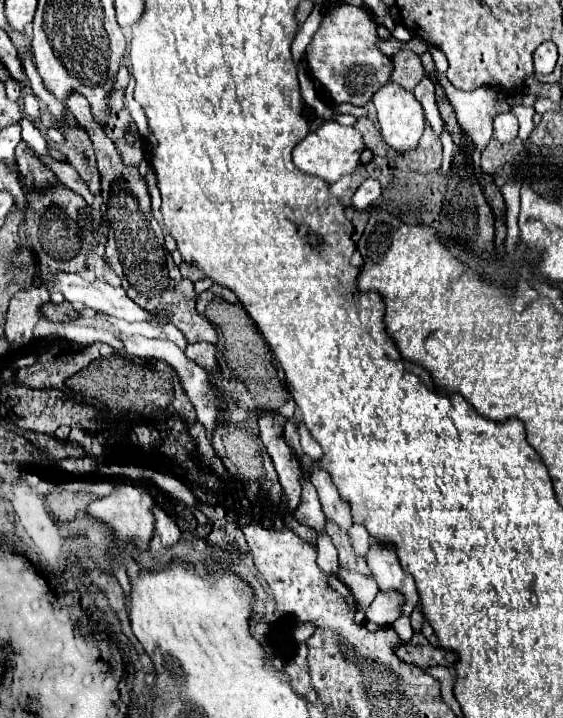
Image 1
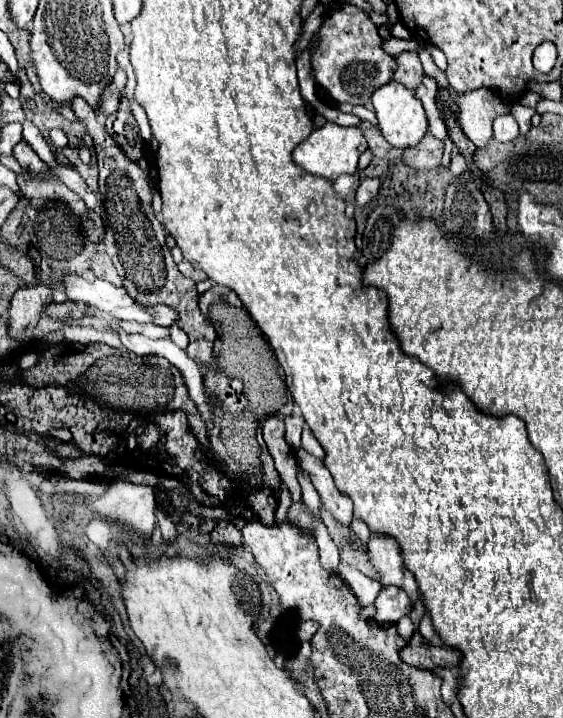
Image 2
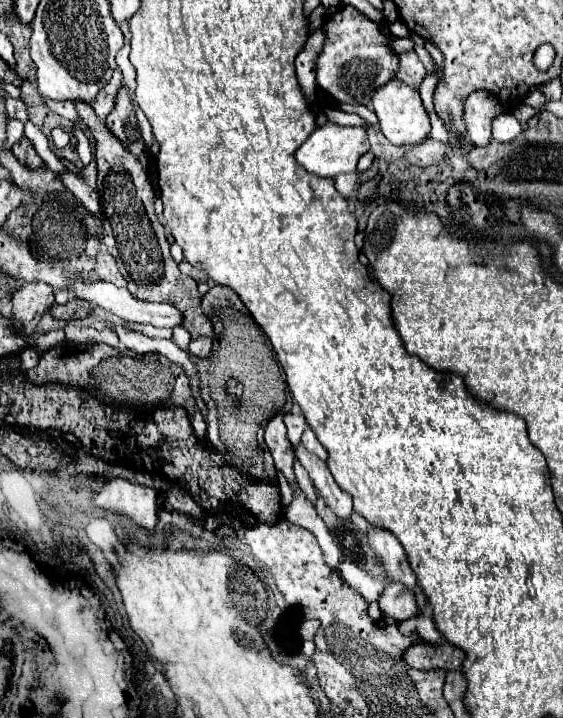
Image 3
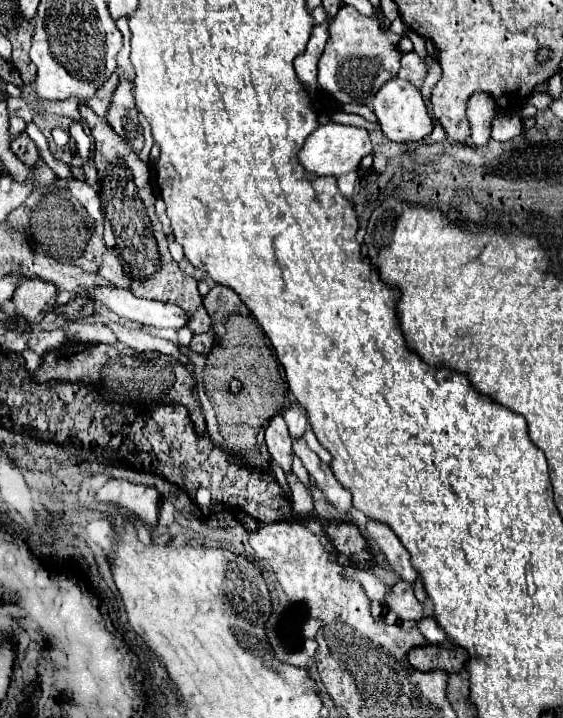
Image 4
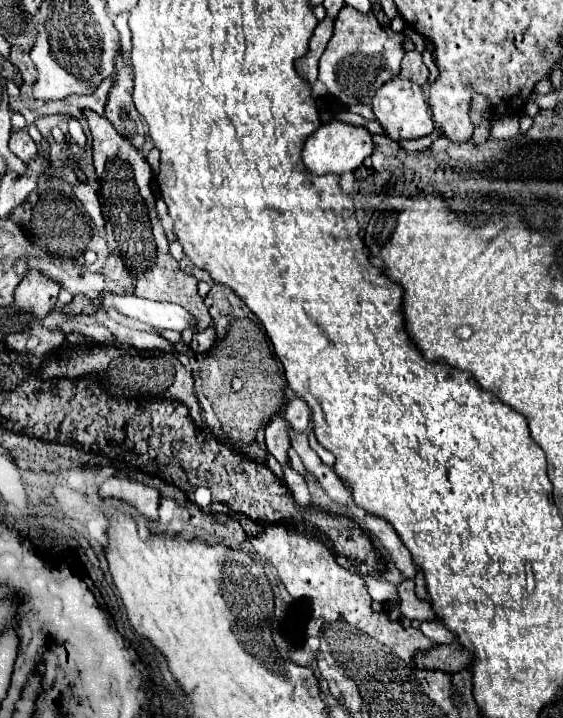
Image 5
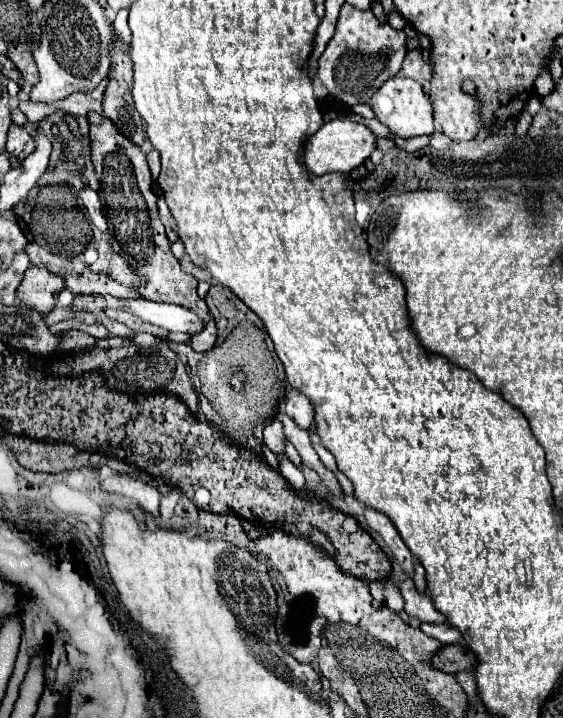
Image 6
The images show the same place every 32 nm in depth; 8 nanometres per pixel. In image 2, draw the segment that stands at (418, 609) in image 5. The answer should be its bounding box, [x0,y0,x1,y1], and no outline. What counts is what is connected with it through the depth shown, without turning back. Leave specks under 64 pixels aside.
[376,586,412,624]

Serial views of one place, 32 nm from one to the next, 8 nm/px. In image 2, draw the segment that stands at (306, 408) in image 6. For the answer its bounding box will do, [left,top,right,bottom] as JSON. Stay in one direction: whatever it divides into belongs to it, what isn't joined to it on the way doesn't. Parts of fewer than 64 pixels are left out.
[284,414,304,450]

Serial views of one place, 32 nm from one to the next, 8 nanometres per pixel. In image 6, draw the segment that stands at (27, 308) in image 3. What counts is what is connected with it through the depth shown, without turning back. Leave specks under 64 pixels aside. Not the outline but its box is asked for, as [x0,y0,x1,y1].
[18,266,64,314]

